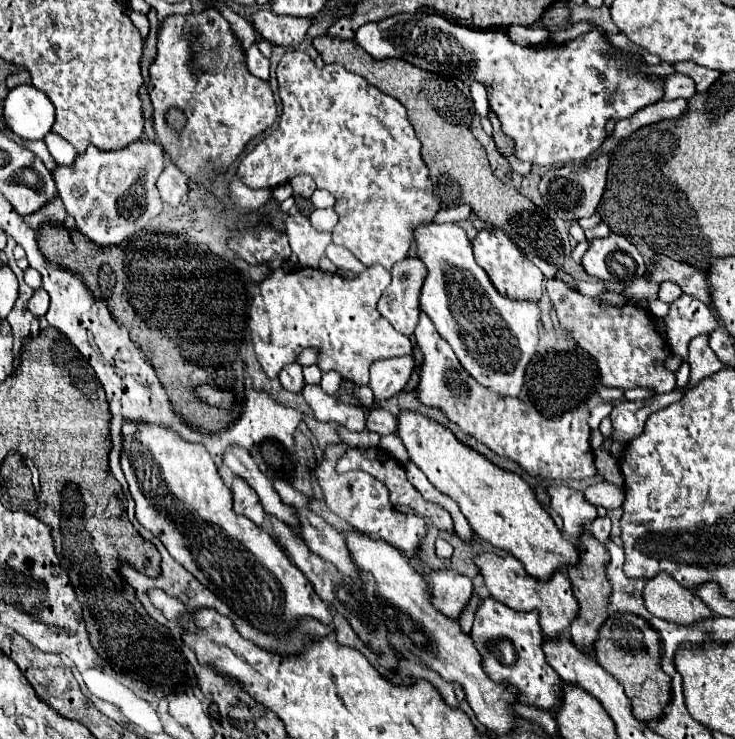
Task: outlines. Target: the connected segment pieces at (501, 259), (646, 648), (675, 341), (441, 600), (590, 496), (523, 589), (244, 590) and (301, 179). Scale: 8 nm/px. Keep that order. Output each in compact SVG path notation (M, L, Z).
M485 227L477 233L471 245L477 263L485 269L491 283L501 295L515 301L539 301L543 297L543 279L545 279L543 273L539 271L539 267L535 267L531 261L527 261L521 255L521 251L513 245L513 241L503 231L495 227Z
M631 613L611 615L603 623L599 641L595 643L597 663L623 685L625 695L633 703L635 717L645 723L659 719L671 701L671 677L661 669L661 651L659 633L655 633L647 621Z
M681 295L675 303L671 303L663 321L667 327L669 347L679 357L683 351L687 351L687 345L693 337L699 333L713 333L717 325L713 313L703 303L695 301L695 297L687 295Z
M445 569L429 575L427 581L433 589L433 605L447 617L459 619L461 611L467 607L473 595L471 579Z
M597 483L585 489L585 499L595 507L617 509L623 503L623 491L611 483Z
M483 553L483 555L479 555L475 559L475 563L479 565L479 571L485 577L485 585L487 585L493 599L501 601L503 605L507 605L507 607L511 607L515 611L533 611L533 609L539 611L541 629L543 629L545 637L551 639L551 641L569 635L567 631L569 631L571 621L577 617L579 603L573 597L571 583L569 583L565 573L555 573L555 577L551 581L539 583L539 581L527 577L523 565L519 565L519 561L515 557L511 557L511 555L497 557L493 553Z
M123 421L121 467L135 501L137 521L161 539L177 563L181 563L201 585L227 603L233 613L245 619L251 627L269 635L285 635L303 617L313 617L323 625L331 625L333 617L329 607L317 597L309 579L291 563L275 539L263 527L257 527L253 521L233 511L233 495L201 445L183 441L167 427L131 425L129 421Z
M299 175L299 177L291 179L291 187L293 187L295 195L301 195L305 199L309 199L313 195L313 191L317 189L313 177L307 177L307 175Z

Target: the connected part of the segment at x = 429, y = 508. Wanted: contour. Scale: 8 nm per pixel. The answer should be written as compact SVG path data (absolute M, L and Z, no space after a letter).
M353 447L353 449L347 449L347 451L343 453L343 457L337 459L335 471L337 471L337 473L345 473L345 471L353 471L353 469L367 471L369 475L373 475L375 479L379 479L379 481L389 489L389 499L391 499L393 505L407 505L407 507L411 507L415 513L419 513L421 517L429 517L437 529L445 529L447 533L455 533L451 515L449 515L441 505L431 503L431 501L425 501L423 495L409 483L403 465L401 465L391 453L387 453L385 449L381 449L381 447L369 447L369 449Z

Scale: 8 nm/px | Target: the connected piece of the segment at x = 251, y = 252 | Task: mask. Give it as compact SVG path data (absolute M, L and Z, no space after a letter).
M269 215L261 217L257 225L231 229L227 247L239 259L247 261L249 265L265 263L269 267L269 275L263 281L255 283L255 285L259 285L259 293L253 297L251 307L249 307L249 319L251 319L249 329L251 329L251 341L255 347L257 361L261 363L263 371L271 379L275 379L285 365L293 363L297 359L297 355L309 347L319 349L319 369L321 371L339 371L345 379L351 379L357 385L369 383L369 367L373 361L383 359L383 357L397 357L397 355L413 353L411 339L397 333L387 319L379 317L377 301L379 301L383 289L387 289L387 285L391 283L391 271L387 271L383 265L371 265L353 279L341 277L337 273L319 271L319 269L307 269L307 267L295 269L295 271L285 271L283 261L289 259L291 247L289 247L285 231L277 231L271 227Z

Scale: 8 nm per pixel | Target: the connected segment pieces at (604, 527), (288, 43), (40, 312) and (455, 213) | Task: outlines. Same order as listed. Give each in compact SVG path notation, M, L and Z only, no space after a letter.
M597 517L591 527L589 533L599 541L599 543L607 543L609 541L609 531L611 531L611 521L609 517Z
M257 9L251 15L251 25L255 31L269 43L281 45L281 47L295 47L305 39L307 27L313 23L313 19L299 19L299 17L285 17L275 15L269 9Z
M37 289L33 293L33 297L29 299L29 311L35 315L35 317L43 317L49 309L49 297L47 297L47 291L45 289Z
M466 204L457 205L455 207L442 207L441 211L435 215L435 223L459 223L469 219L471 208Z

